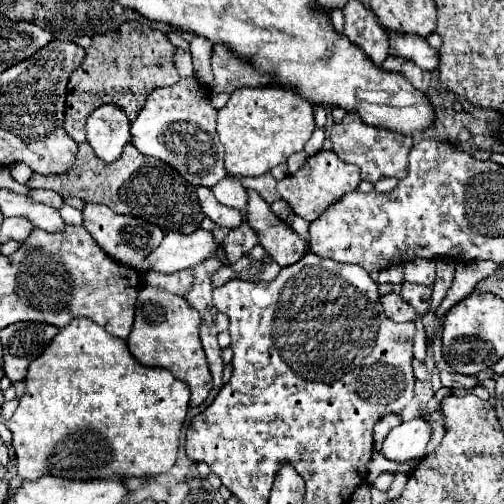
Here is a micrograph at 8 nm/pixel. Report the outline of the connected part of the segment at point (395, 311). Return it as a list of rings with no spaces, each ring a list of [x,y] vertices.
[[[388,293],[388,295],[380,295],[380,303],[384,307],[384,313],[388,319],[402,323],[402,321],[414,321],[418,317],[418,313],[404,303],[404,299],[400,299],[398,293]]]

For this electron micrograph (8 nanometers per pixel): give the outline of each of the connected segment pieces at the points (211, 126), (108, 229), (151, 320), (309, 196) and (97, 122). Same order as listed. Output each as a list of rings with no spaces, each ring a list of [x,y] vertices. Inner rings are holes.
[[[194,75],[180,79],[172,87],[158,87],[148,95],[144,109],[140,111],[138,119],[132,123],[132,145],[142,155],[156,157],[164,163],[170,163],[170,167],[182,173],[184,179],[188,179],[192,185],[214,187],[220,179],[226,177],[224,145],[218,141],[218,135],[216,135],[216,109],[212,107],[210,91]]]
[[[86,203],[84,209],[82,209],[82,215],[84,215],[84,227],[88,229],[88,233],[94,237],[94,241],[118,263],[122,265],[128,265],[128,267],[134,267],[142,273],[148,273],[150,267],[148,263],[144,263],[148,251],[156,249],[160,243],[162,243],[162,229],[140,219],[140,217],[130,217],[130,215],[118,215],[114,213],[110,207],[106,205],[92,205],[92,203]]]
[[[146,285],[138,295],[134,327],[126,341],[130,353],[142,365],[168,369],[176,379],[188,383],[192,391],[190,407],[202,405],[212,389],[212,375],[208,371],[206,355],[200,343],[200,323],[202,323],[202,317],[186,299],[172,295],[160,287]]]
[[[318,151],[316,155],[308,157],[306,163],[294,175],[286,175],[282,181],[278,181],[276,189],[280,197],[290,203],[292,211],[298,217],[312,223],[328,209],[328,205],[340,201],[348,191],[354,191],[358,183],[360,183],[360,169],[356,165],[344,163],[332,151]]]
[[[102,105],[92,111],[86,121],[86,131],[94,153],[106,163],[116,161],[122,155],[122,147],[130,141],[128,117],[114,105]]]

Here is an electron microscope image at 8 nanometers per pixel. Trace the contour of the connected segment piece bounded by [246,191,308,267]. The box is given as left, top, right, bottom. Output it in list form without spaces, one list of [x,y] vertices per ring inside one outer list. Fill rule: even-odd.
[[[248,191],[246,217],[250,227],[258,233],[260,245],[280,267],[288,267],[308,253],[308,241],[296,235],[286,221],[278,219],[256,191]]]

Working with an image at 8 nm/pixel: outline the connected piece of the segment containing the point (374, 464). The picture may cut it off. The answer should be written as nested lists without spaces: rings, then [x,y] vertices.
[[[374,451],[372,453],[372,459],[366,467],[366,481],[368,483],[374,483],[374,479],[382,473],[394,473],[394,471],[404,471],[404,473],[410,473],[410,461],[408,463],[394,463],[394,461],[388,461],[384,459],[382,453]]]

